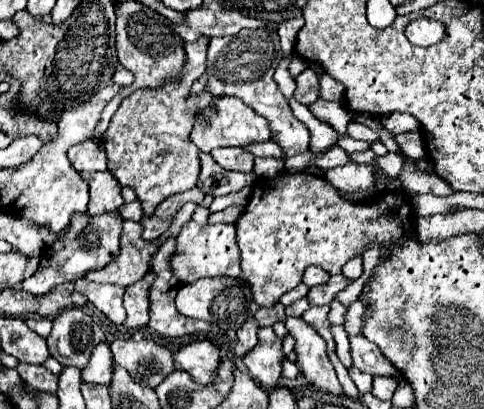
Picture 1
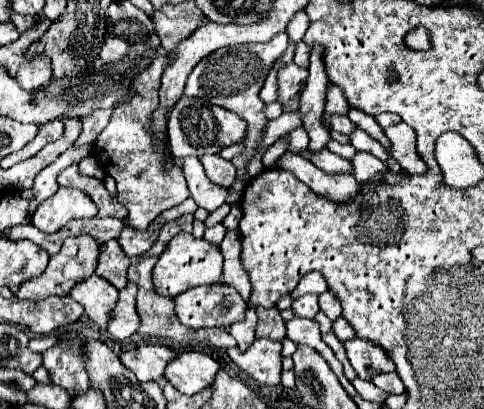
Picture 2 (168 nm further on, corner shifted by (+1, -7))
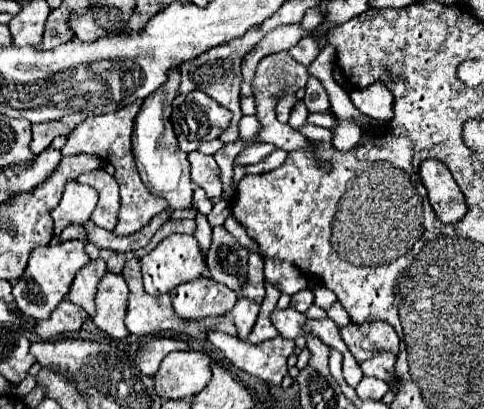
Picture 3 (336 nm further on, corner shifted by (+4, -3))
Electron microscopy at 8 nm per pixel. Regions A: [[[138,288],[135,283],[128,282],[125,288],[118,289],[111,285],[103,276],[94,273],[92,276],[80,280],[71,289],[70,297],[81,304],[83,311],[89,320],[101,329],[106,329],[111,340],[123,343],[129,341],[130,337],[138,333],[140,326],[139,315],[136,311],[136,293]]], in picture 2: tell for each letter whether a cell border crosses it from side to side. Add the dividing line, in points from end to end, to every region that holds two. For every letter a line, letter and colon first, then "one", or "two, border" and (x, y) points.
A: two, border (118, 289), (114, 305), (107, 317), (106, 328)

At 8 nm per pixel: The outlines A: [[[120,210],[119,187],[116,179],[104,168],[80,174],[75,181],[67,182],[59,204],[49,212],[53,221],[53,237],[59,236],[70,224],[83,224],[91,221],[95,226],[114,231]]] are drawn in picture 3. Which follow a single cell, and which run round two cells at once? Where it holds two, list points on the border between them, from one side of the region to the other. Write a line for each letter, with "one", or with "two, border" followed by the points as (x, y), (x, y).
A: two, border (74, 181), (86, 183), (97, 193), (98, 199), (90, 214), (90, 220)

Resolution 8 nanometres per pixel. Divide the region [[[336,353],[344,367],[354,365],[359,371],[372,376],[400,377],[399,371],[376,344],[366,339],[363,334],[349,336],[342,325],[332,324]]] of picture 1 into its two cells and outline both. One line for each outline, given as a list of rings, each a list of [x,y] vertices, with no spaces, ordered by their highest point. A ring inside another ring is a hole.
[[[332,324],[331,331],[334,336],[338,359],[343,363],[344,367],[351,368],[351,365],[353,365],[353,358],[351,354],[349,335],[346,332],[346,329],[344,329],[342,325]]]
[[[363,334],[349,336],[353,365],[372,376],[400,377],[399,371],[376,344]]]

